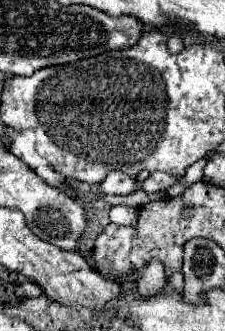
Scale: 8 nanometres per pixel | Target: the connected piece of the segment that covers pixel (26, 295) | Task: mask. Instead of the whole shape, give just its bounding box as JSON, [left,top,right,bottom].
[16,281,42,299]

